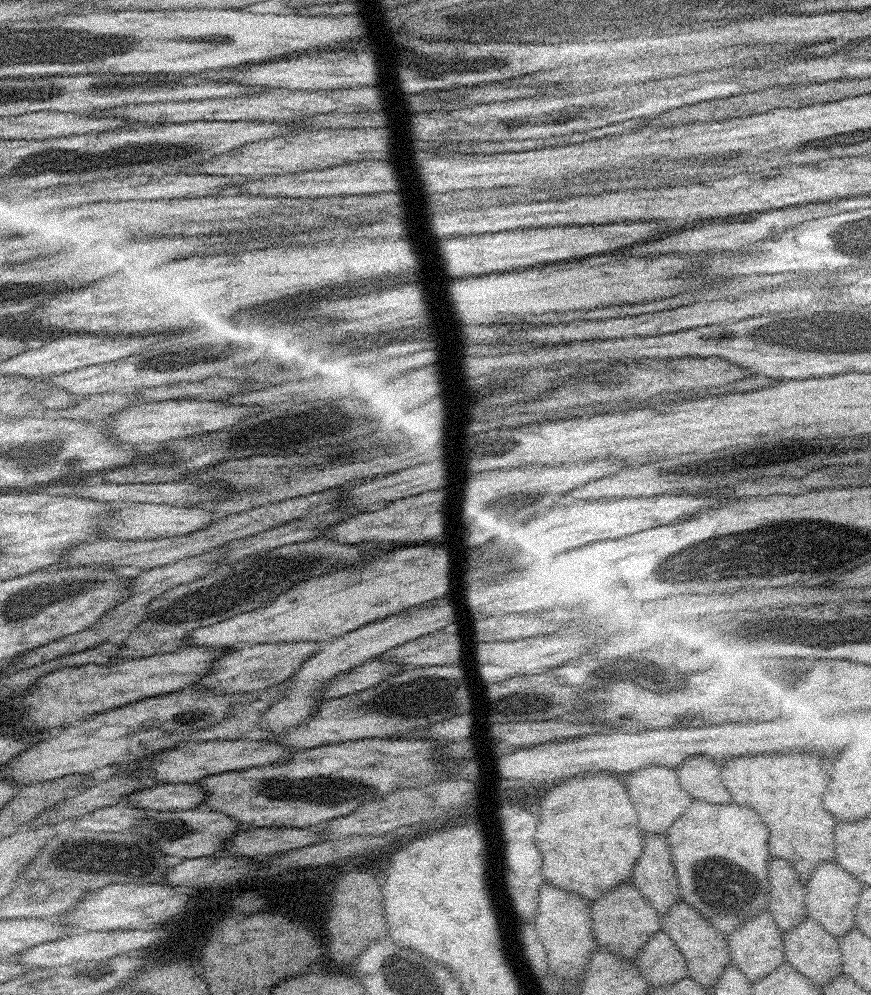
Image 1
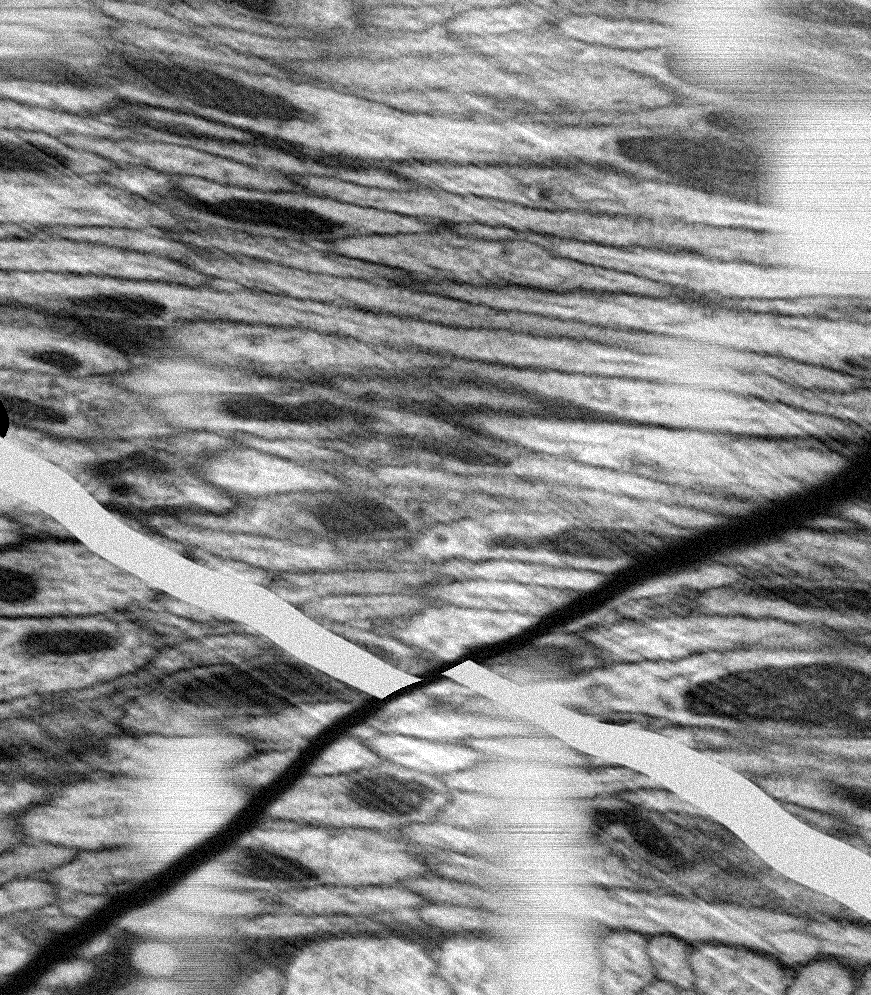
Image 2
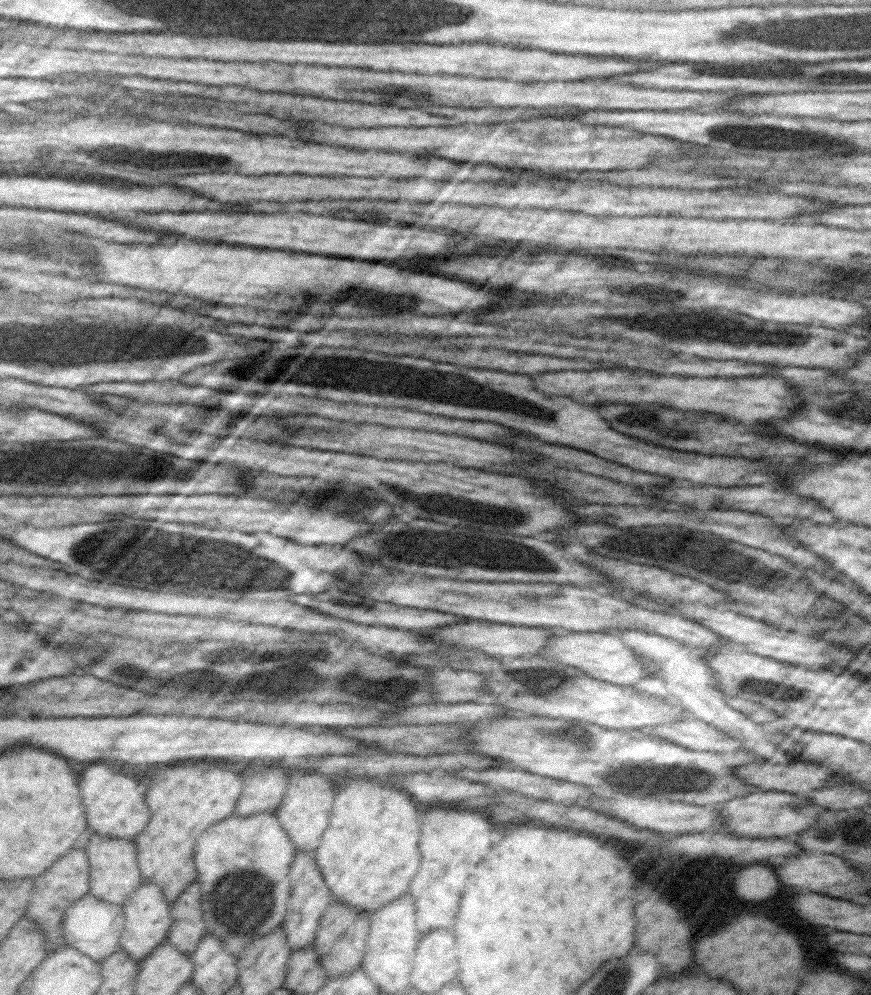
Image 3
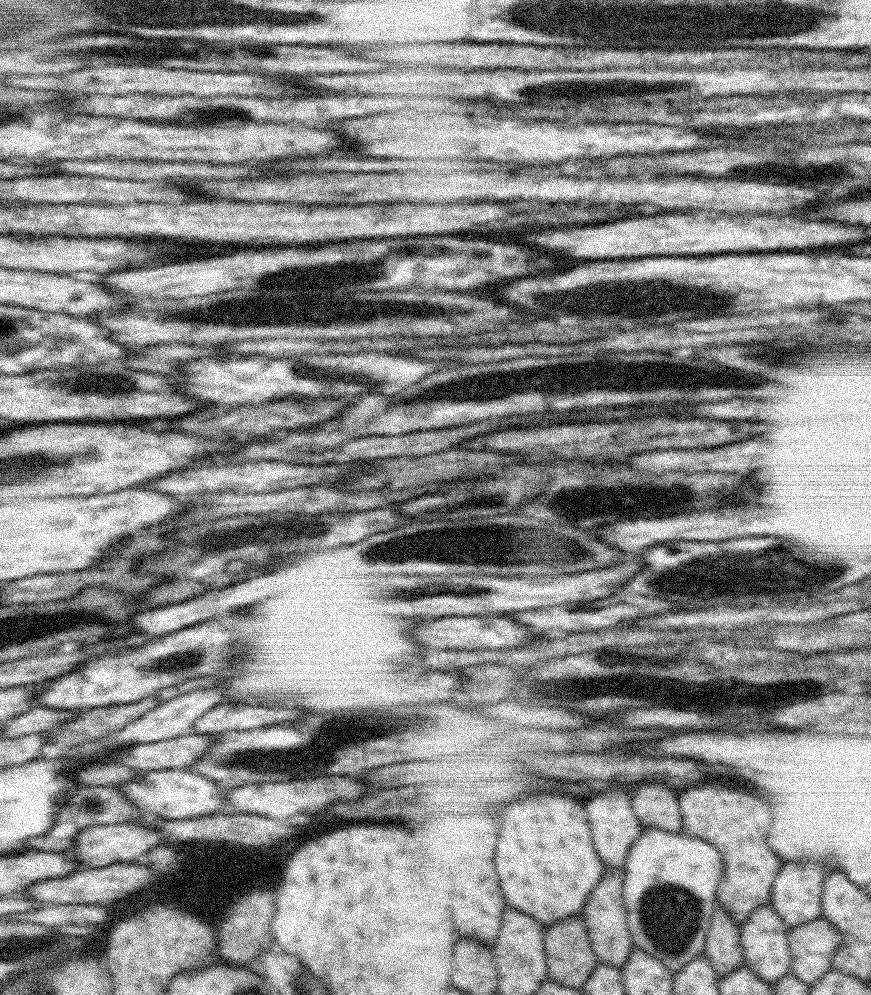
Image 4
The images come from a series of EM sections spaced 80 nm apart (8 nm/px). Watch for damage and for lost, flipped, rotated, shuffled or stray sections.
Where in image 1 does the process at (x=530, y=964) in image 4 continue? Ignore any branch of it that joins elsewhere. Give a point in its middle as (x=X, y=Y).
(x=564, y=918)

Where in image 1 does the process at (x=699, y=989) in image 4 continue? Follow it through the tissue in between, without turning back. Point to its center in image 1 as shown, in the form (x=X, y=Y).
(x=756, y=946)

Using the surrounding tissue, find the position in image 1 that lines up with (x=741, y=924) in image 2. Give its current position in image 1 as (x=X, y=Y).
(x=767, y=736)

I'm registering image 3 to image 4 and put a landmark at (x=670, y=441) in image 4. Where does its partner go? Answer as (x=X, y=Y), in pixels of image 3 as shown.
(x=269, y=435)

